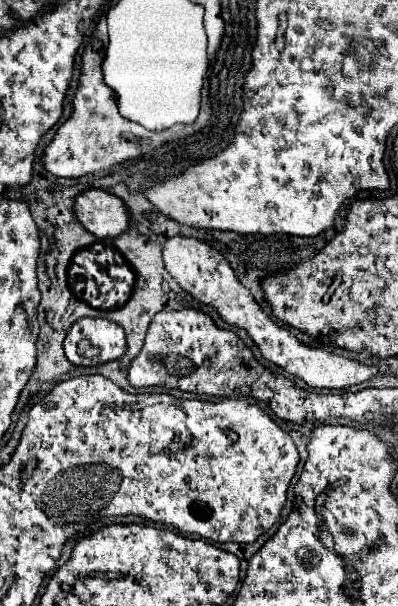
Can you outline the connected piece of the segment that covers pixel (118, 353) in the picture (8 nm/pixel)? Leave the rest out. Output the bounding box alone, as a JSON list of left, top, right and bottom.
[65,319,127,365]

